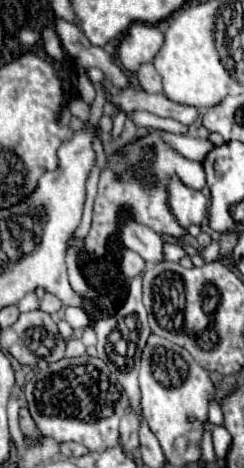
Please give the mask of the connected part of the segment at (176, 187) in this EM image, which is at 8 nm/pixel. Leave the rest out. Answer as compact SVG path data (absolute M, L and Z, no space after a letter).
M178 179L170 181L170 199L168 205L182 227L200 225L208 213L208 199L190 187L184 187Z

